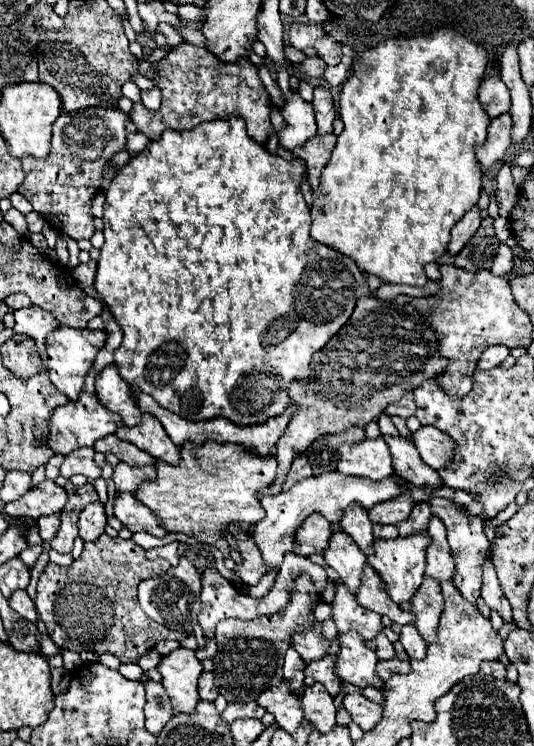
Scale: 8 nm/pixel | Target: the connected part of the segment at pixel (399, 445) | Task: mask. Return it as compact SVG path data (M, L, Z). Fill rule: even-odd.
M383 436L383 438L391 448L393 468L399 476L405 476L415 486L433 486L433 488L437 488L441 484L439 474L421 460L421 456L419 456L419 452L417 452L417 448L413 446L411 440L391 438L391 436Z

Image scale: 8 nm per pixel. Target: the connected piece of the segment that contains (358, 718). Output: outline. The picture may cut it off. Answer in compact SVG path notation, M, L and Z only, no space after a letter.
M355 692L355 694L345 694L343 698L343 706L351 712L353 722L363 730L373 730L375 724L379 724L379 720L383 718L383 708L379 704L373 704L371 700L367 700L363 694Z

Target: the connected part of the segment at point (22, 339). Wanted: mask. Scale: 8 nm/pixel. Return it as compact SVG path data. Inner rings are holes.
M13 334L7 342L3 342L1 358L3 358L3 366L21 380L27 380L29 376L35 376L43 370L39 348L35 340L25 334Z

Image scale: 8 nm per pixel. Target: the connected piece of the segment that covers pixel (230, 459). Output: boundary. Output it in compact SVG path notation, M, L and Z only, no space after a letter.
M205 442L203 446L185 444L181 448L181 464L169 466L165 462L157 462L157 480L145 482L135 492L135 498L147 504L171 532L195 536L229 556L231 546L225 538L227 526L233 522L257 524L257 520L261 520L257 492L275 482L277 458L261 458L239 444Z

